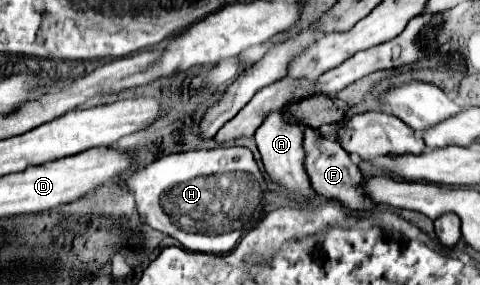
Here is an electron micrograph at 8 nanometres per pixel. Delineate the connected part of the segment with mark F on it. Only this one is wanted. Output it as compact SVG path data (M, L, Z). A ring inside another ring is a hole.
M305 128L305 138L303 138L303 148L305 148L305 168L311 178L313 190L329 200L337 200L349 210L371 210L375 204L369 200L365 188L363 188L363 174L359 166L355 166L349 160L349 154L341 148L341 144L335 138L325 138L313 128Z

